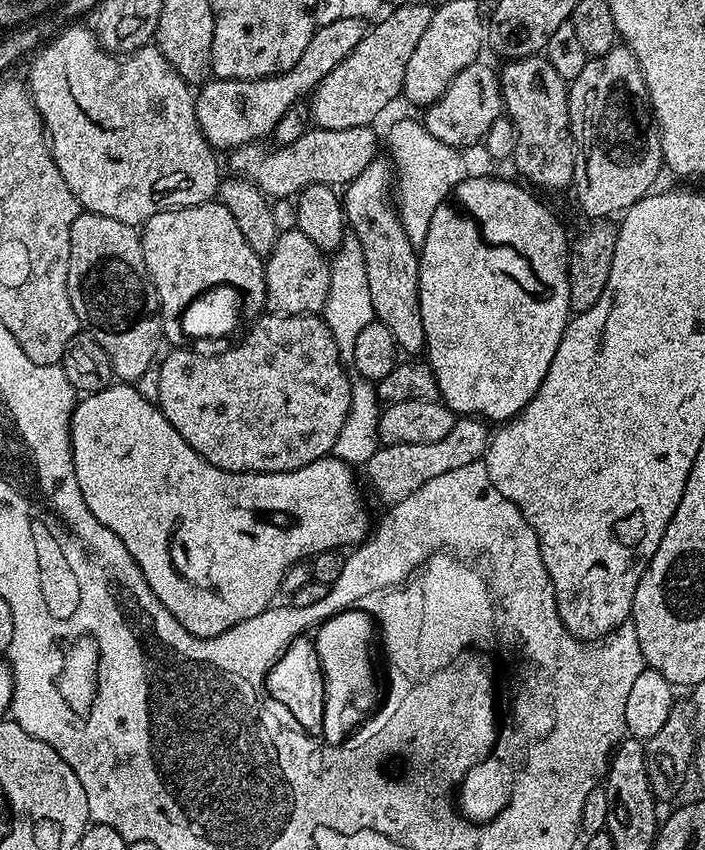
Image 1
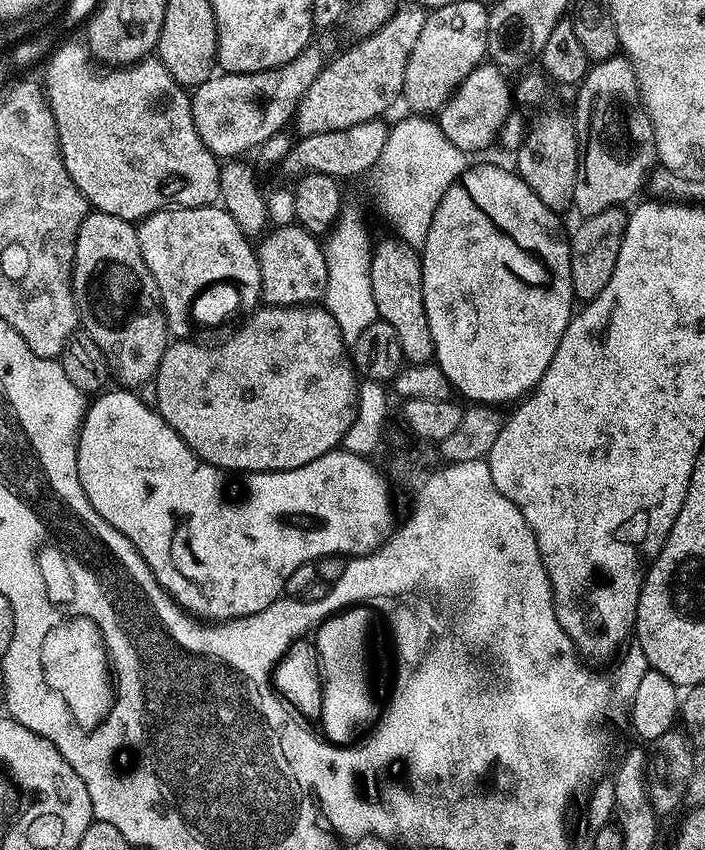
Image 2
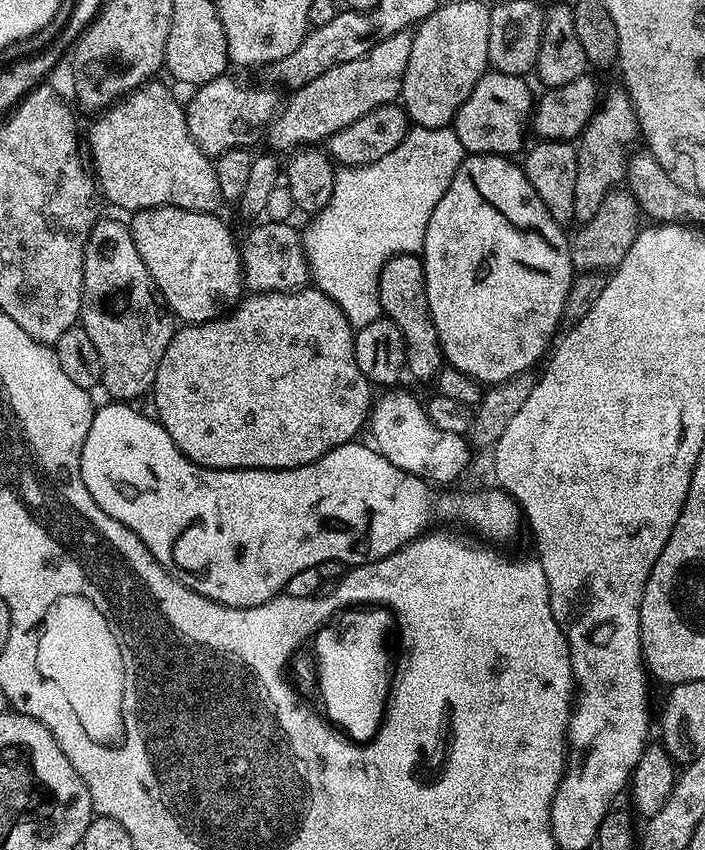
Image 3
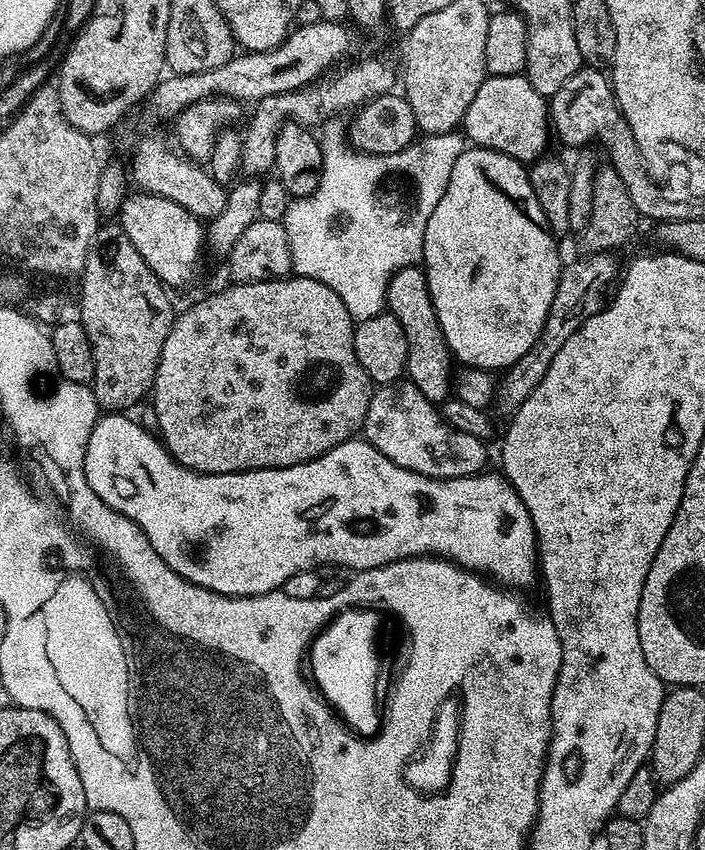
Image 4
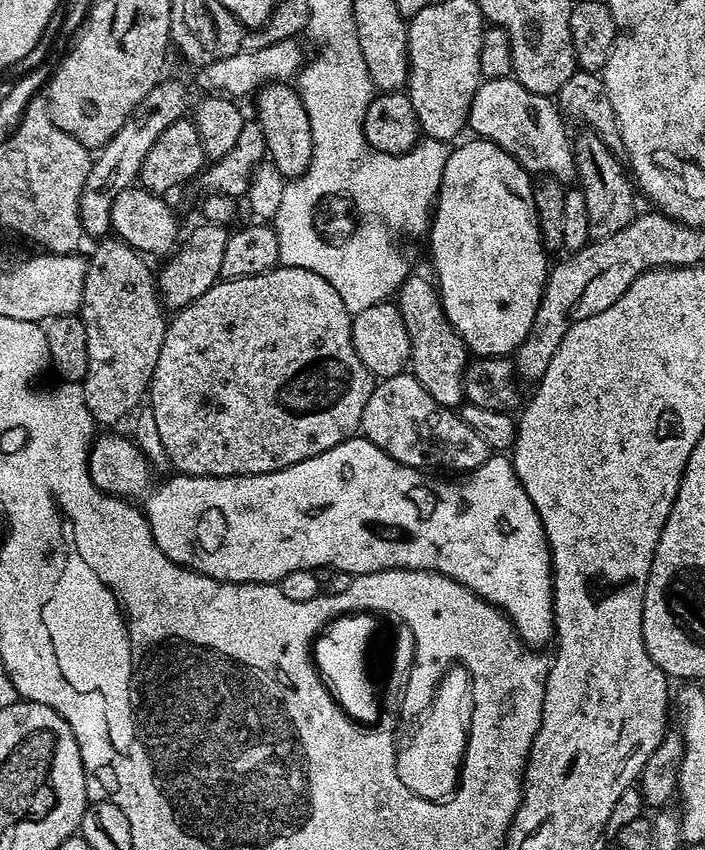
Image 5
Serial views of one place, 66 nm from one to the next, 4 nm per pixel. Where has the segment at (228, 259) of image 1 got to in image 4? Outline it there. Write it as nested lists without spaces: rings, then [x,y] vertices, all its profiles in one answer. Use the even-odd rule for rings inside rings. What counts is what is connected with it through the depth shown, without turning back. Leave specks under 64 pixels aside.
[[[137,191],[125,196],[120,203],[118,223],[161,284],[175,290],[186,287],[195,278],[200,268],[200,251],[203,253],[206,248],[206,228],[195,216],[178,206],[178,202]]]

